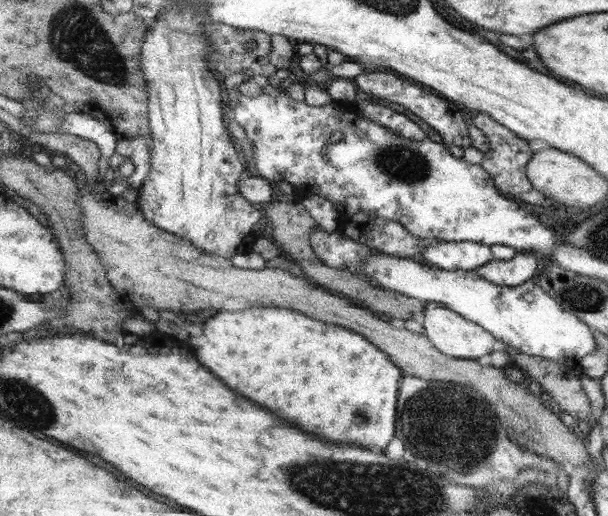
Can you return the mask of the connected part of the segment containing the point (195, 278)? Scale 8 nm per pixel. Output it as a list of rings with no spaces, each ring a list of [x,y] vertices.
[[[90,186],[82,189],[82,196],[78,199],[84,216],[82,217],[83,233],[85,239],[91,243],[93,249],[99,254],[99,261],[107,271],[107,279],[113,285],[113,289],[123,295],[130,305],[135,307],[155,307],[155,310],[167,310],[175,314],[197,313],[209,307],[218,311],[225,309],[225,299],[247,299],[251,308],[277,306],[281,309],[298,310],[309,317],[319,321],[341,325],[347,329],[355,330],[355,333],[363,334],[369,341],[379,346],[399,366],[403,373],[427,380],[455,382],[476,389],[498,414],[499,421],[508,432],[509,439],[522,447],[532,449],[537,455],[546,455],[555,462],[570,468],[592,461],[588,452],[588,443],[582,439],[582,435],[570,428],[561,417],[557,417],[551,408],[543,405],[542,397],[537,397],[527,388],[528,382],[516,382],[510,375],[497,369],[493,365],[481,365],[478,360],[459,359],[451,357],[439,351],[430,337],[423,333],[414,333],[403,328],[399,323],[383,321],[374,315],[370,309],[353,305],[348,298],[333,295],[325,291],[322,286],[316,285],[306,276],[293,275],[293,269],[286,271],[279,267],[266,267],[263,269],[240,268],[232,263],[232,258],[217,254],[207,253],[199,249],[193,242],[183,239],[159,229],[147,218],[136,203],[129,203],[123,196],[117,197],[109,190],[89,194]]]

